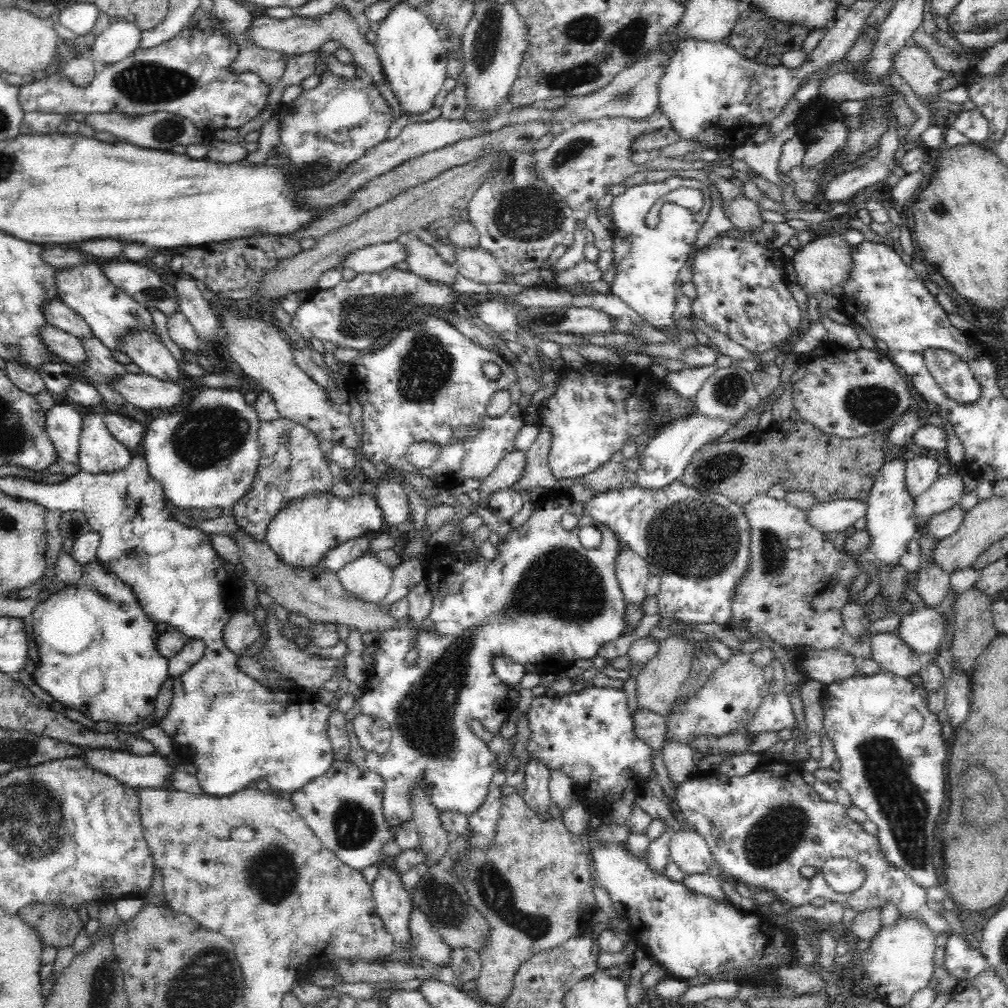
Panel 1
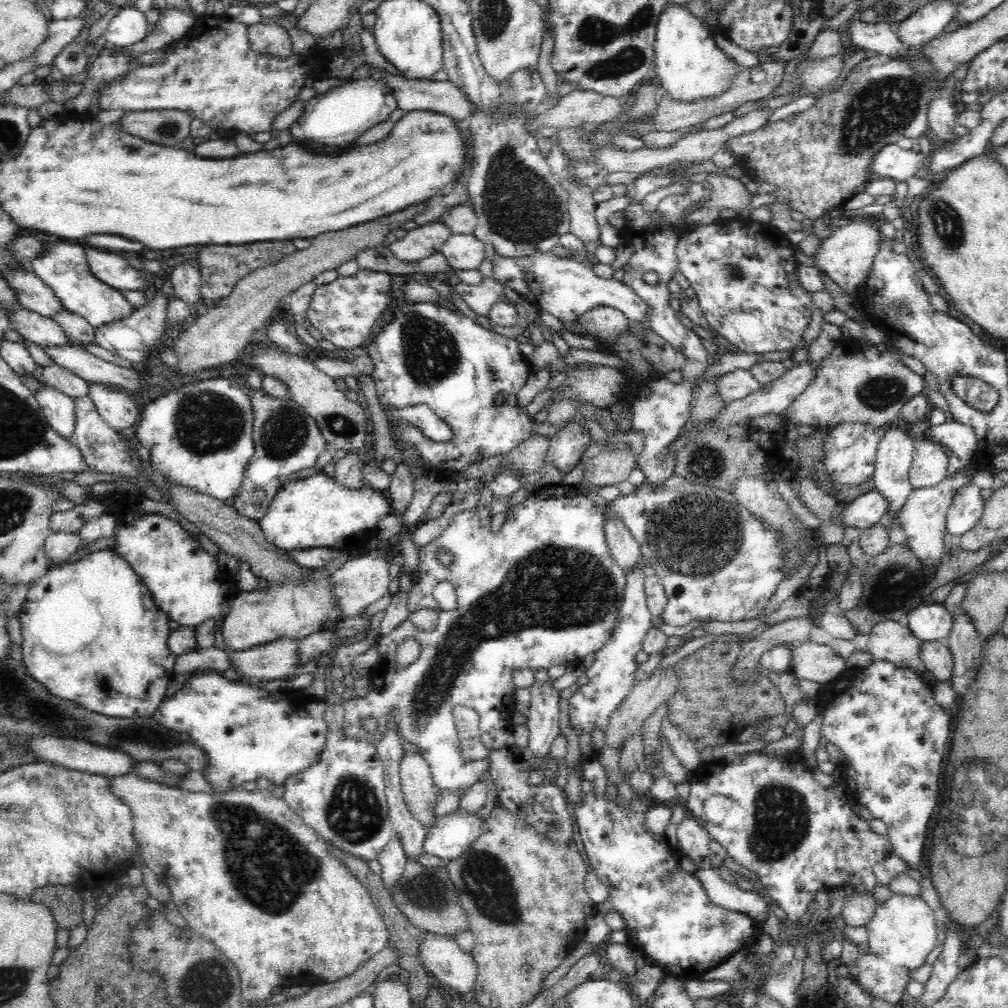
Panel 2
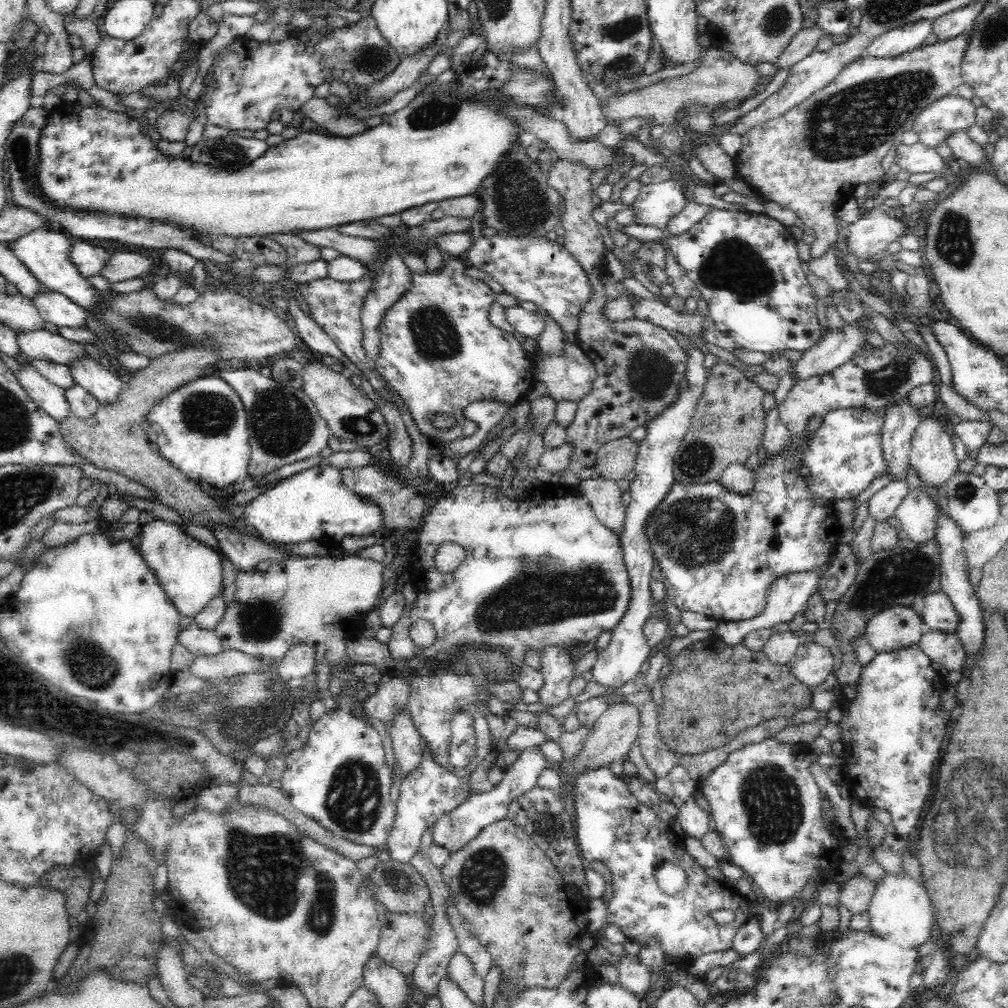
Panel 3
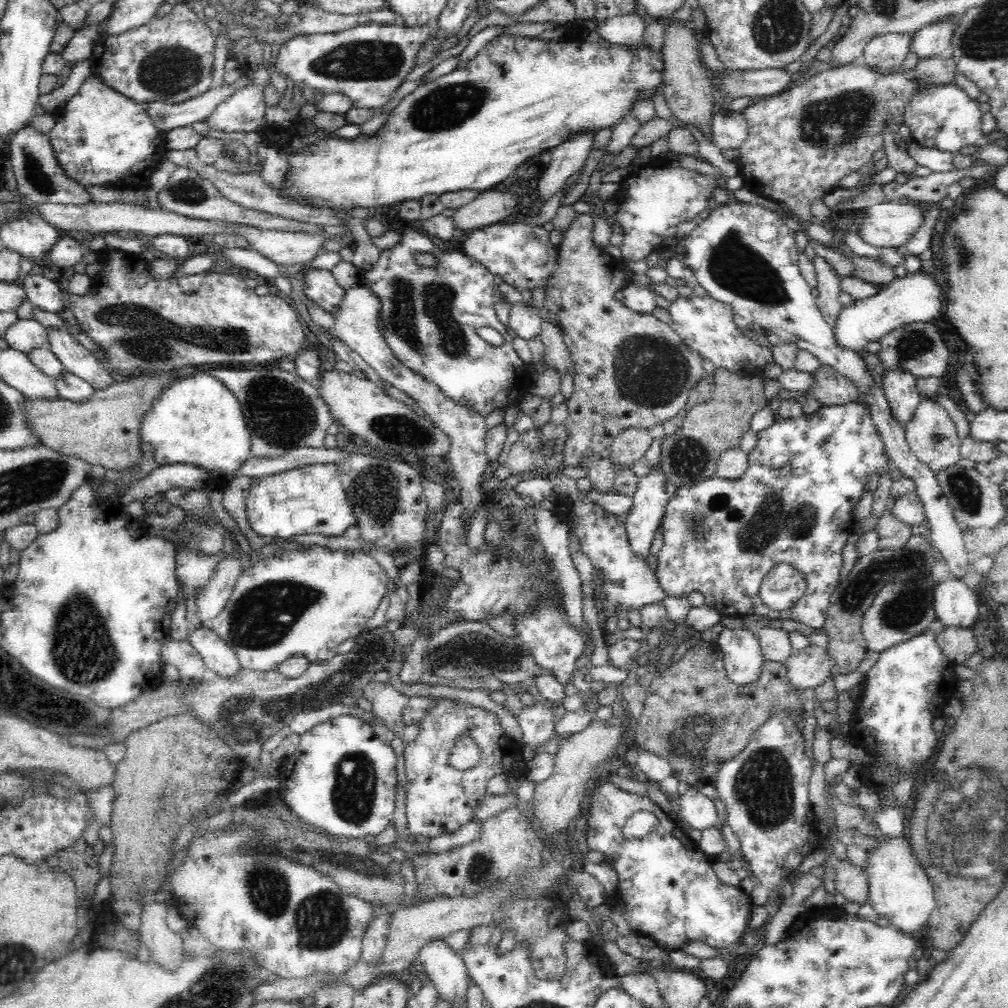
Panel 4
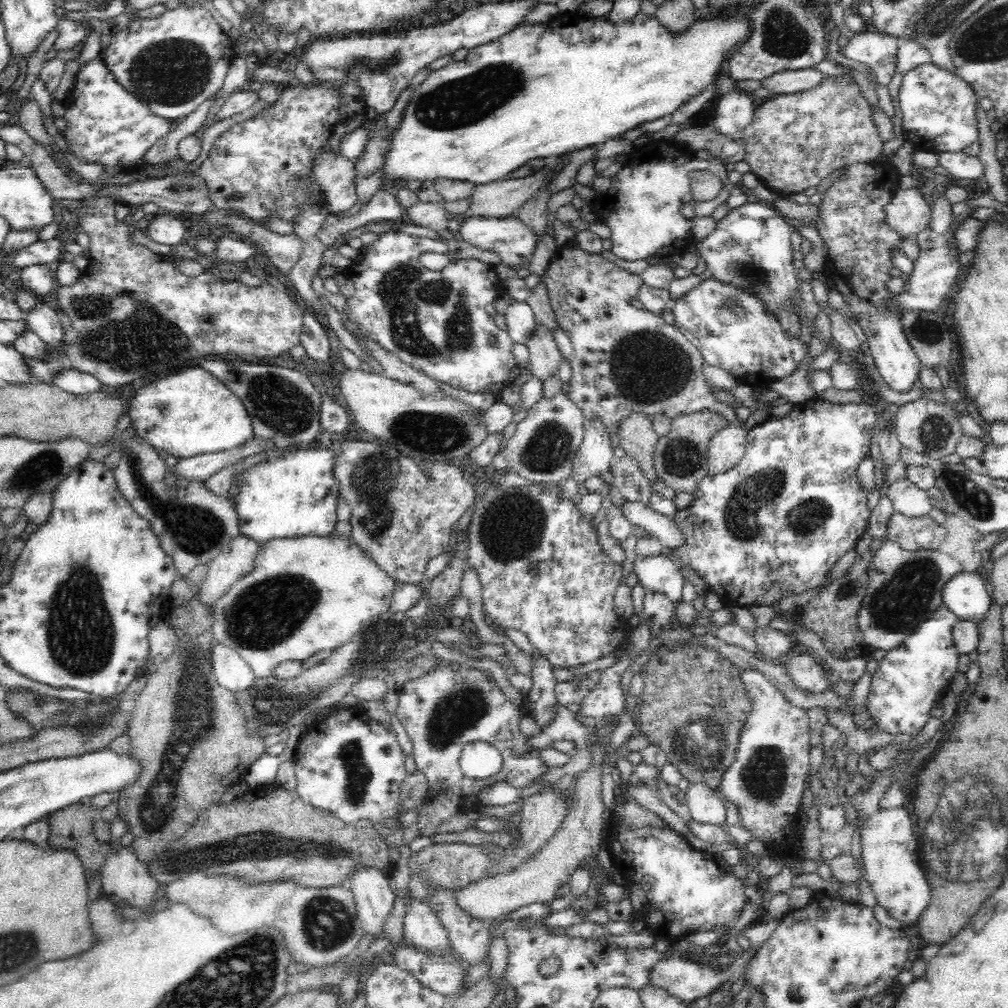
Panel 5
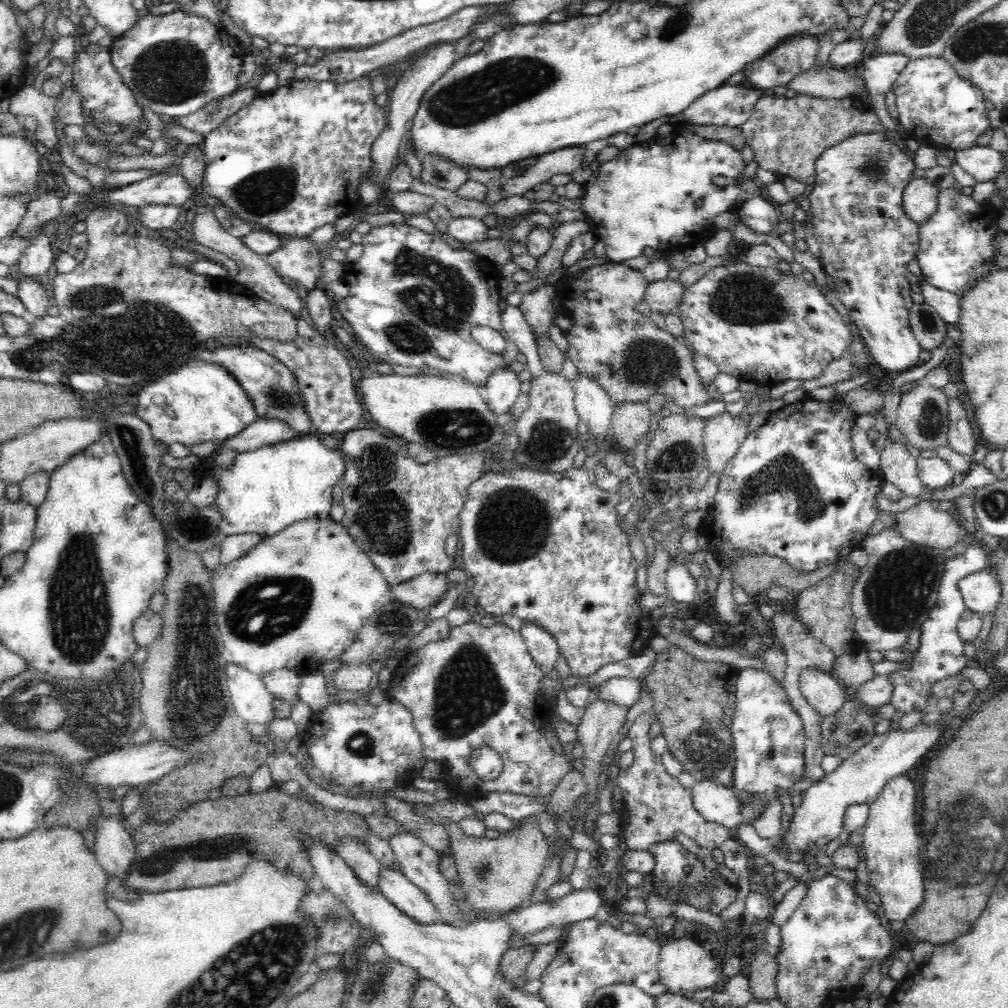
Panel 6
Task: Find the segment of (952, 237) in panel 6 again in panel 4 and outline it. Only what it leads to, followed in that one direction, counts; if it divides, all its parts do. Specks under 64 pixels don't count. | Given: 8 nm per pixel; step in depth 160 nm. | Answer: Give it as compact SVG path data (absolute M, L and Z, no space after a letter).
M920 270L918 274L899 277L886 284L874 296L858 300L854 306L841 310L833 326L834 338L841 348L850 352L866 353L870 342L879 342L894 328L913 322L932 322L932 318L939 314L938 310L942 308L940 296L942 292L936 280L928 274L922 274Z

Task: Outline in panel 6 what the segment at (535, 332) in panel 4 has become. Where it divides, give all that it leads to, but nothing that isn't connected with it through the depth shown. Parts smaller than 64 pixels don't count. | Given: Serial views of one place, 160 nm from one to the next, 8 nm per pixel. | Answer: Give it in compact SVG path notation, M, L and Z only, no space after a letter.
M507 305L501 313L501 323L504 336L509 337L526 356L525 369L532 375L530 382L534 382L543 374L543 365L537 352L537 340L533 336L526 317L519 306Z

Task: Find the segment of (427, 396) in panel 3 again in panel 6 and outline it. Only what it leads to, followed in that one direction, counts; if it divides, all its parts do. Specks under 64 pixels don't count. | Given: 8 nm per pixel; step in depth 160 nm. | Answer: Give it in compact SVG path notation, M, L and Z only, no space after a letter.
M388 224L372 227L361 241L363 252L351 267L346 269L349 295L337 300L337 310L347 326L380 356L384 363L404 367L432 368L445 375L464 378L476 386L485 386L496 370L506 370L518 359L519 349L506 337L506 350L492 355L482 349L472 337L472 328L493 328L504 336L498 301L499 273L492 263L465 248L456 249L438 236L406 224Z

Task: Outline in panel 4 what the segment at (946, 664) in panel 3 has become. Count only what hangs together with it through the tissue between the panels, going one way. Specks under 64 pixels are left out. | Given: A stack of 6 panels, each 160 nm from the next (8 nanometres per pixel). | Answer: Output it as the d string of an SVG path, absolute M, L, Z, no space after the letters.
M942 627L936 633L937 644L955 666L966 662L976 652L976 637L970 628Z

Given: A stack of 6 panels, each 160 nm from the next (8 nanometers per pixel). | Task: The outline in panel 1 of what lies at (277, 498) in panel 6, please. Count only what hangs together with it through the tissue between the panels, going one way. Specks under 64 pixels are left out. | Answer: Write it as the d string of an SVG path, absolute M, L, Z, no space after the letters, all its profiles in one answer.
M373 492L342 500L332 494L311 494L292 501L271 520L264 542L286 564L295 569L322 567L321 560L350 538L358 538L366 532L380 531L382 511Z

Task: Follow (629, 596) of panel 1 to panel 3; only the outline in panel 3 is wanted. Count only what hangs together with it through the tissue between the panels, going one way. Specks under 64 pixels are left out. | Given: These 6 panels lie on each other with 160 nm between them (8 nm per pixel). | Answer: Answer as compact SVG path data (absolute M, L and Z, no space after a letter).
M592 478L580 482L576 489L590 501L597 519L620 538L627 506L620 499L621 491L617 482Z

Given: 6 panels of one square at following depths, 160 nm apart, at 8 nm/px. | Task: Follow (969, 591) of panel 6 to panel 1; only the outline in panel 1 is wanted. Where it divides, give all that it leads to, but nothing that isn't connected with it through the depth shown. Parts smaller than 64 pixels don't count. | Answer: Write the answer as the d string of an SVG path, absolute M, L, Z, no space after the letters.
M928 607L911 612L898 625L898 636L923 659L934 655L945 636L942 614Z

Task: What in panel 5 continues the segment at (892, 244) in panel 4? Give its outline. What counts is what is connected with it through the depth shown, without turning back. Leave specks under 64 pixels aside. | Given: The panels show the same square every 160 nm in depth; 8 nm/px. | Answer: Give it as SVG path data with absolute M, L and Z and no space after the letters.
M912 187L908 190L899 190L893 194L888 204L885 204L885 220L890 228L898 233L902 240L906 238L915 238L922 229L925 229L930 224L931 210L930 205L926 203L922 193L918 188Z

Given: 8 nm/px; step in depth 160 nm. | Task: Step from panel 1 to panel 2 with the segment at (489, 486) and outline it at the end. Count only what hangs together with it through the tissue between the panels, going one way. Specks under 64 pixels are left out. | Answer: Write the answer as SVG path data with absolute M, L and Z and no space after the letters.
M531 435L521 442L507 455L502 455L500 470L511 474L517 479L537 473L540 477L539 483L546 489L549 486L561 486L563 474L554 465L544 461L549 446L549 437L542 435Z

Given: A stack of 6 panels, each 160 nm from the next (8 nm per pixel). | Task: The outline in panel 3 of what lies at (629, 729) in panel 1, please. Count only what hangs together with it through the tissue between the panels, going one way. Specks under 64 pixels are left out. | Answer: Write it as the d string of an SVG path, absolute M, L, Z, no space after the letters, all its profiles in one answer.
M684 341L678 342L687 355L686 382L688 388L678 392L679 396L657 418L642 425L645 427L646 435L639 442L639 450L635 460L637 476L631 482L629 489L632 501L626 507L623 533L619 538L623 550L624 564L628 571L628 580L630 581L630 602L625 615L622 616L621 623L610 630L611 640L609 645L597 654L596 661L590 670L593 682L612 688L612 690L624 686L628 680L632 680L638 674L641 674L642 664L650 659L651 648L646 642L643 628L647 618L652 616L650 576L655 562L649 537L646 536L646 523L675 482L674 455L690 428L695 409L698 408L698 402L703 396L709 375L709 370L705 367L706 354L699 348L686 345Z

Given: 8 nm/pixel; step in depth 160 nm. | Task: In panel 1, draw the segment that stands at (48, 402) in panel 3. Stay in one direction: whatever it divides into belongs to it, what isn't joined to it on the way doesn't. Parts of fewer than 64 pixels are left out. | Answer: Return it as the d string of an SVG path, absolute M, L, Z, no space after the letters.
M56 404L45 414L45 431L57 449L57 462L79 464L79 444L83 419L68 404Z

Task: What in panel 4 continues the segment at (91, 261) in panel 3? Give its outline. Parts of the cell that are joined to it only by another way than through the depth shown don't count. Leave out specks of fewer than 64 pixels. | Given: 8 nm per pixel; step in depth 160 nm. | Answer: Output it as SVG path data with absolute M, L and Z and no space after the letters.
M63 234L50 249L48 262L60 268L70 268L76 264L86 263L85 258L94 253L88 242L78 242L78 234Z

